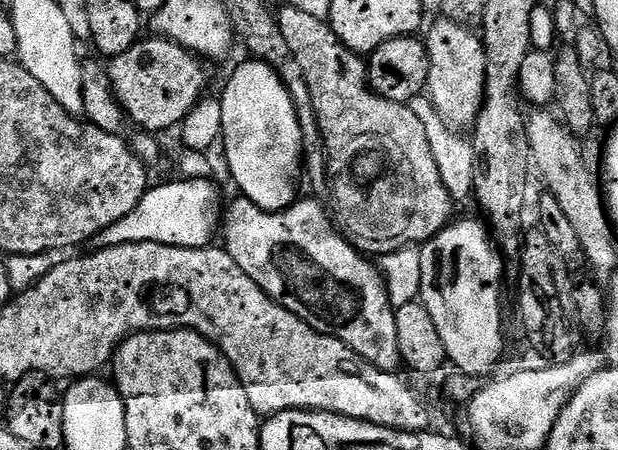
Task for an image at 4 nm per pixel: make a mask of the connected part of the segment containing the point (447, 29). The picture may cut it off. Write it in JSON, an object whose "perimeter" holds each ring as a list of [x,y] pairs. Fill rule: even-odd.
{"perimeter":[[[439,19],[426,36],[428,47],[428,84],[426,96],[445,125],[453,131],[468,131],[476,124],[476,117],[484,102],[486,55],[484,42],[472,34],[469,26],[451,19]]]}

